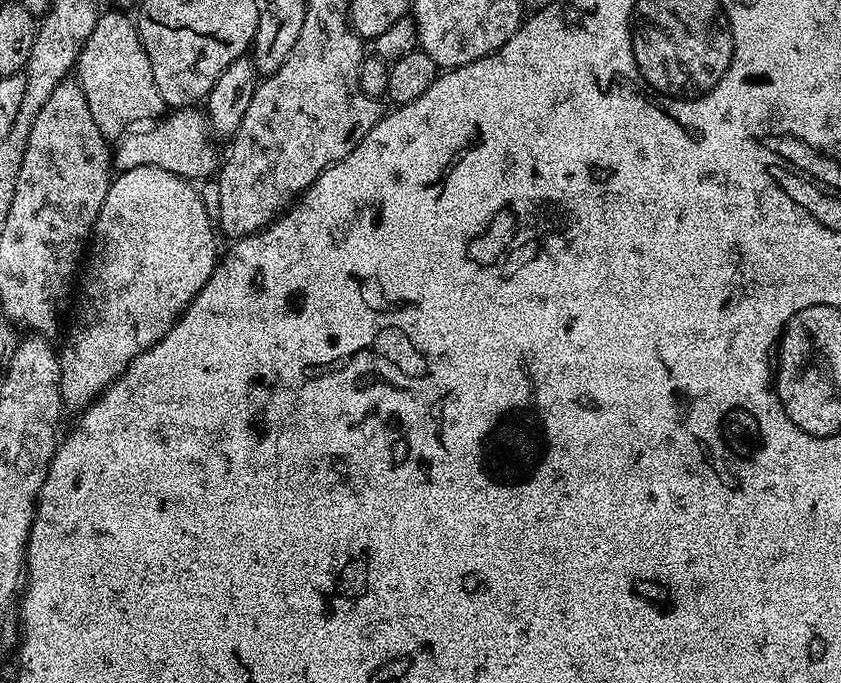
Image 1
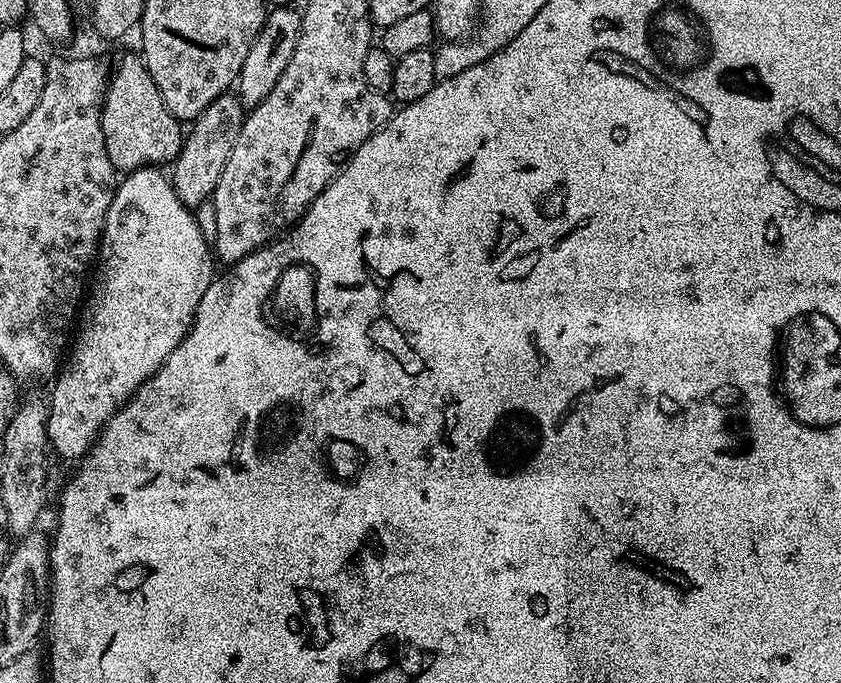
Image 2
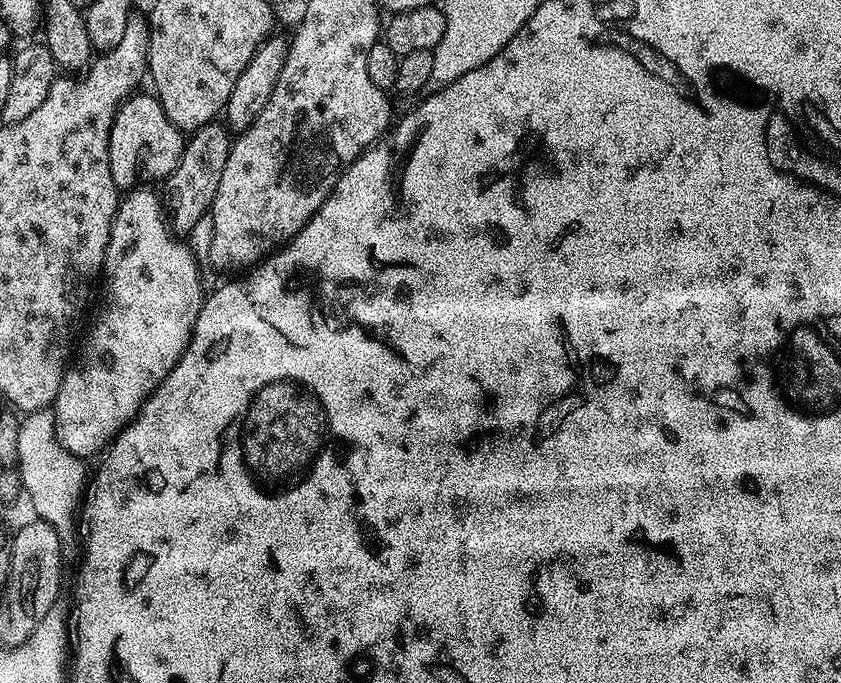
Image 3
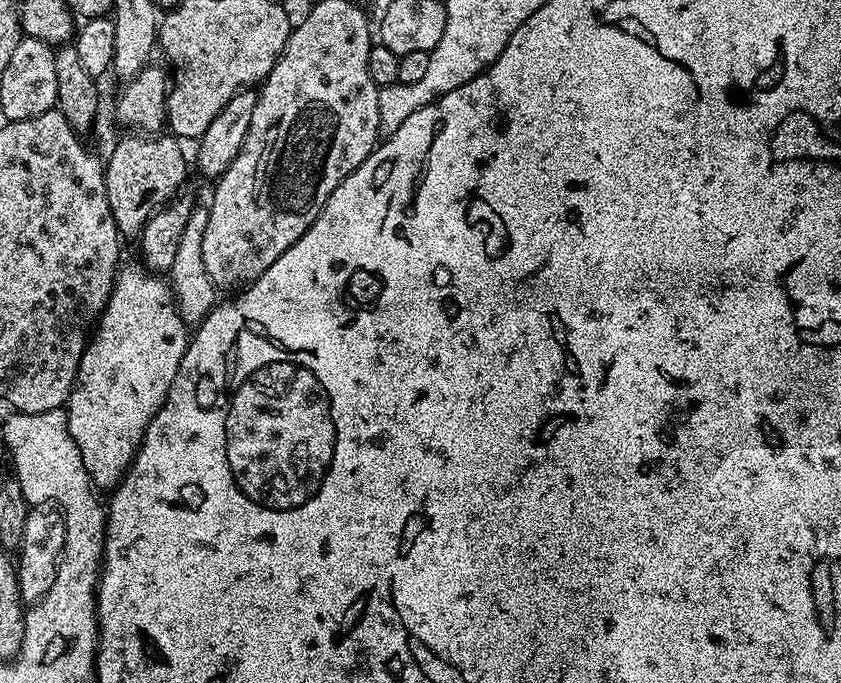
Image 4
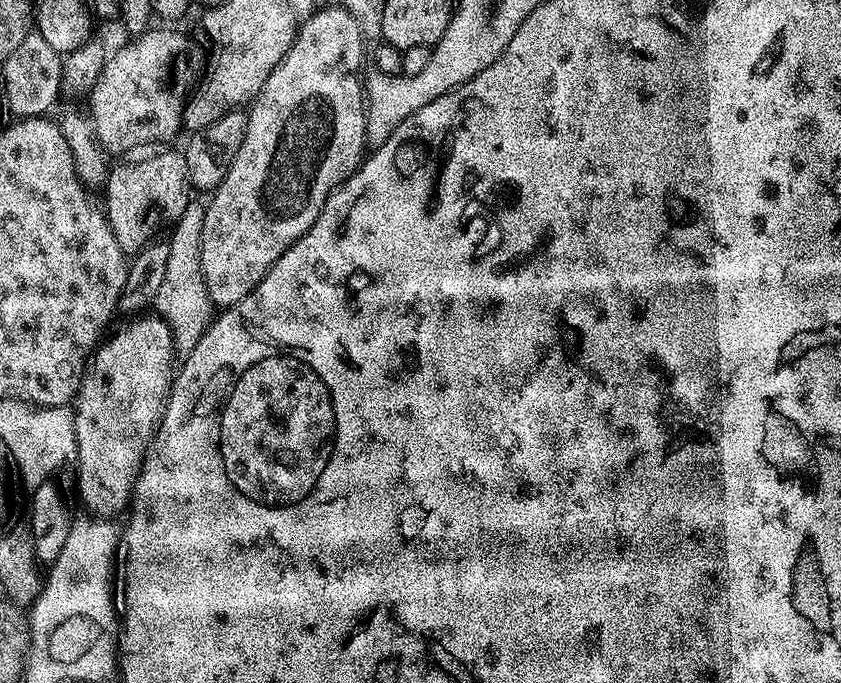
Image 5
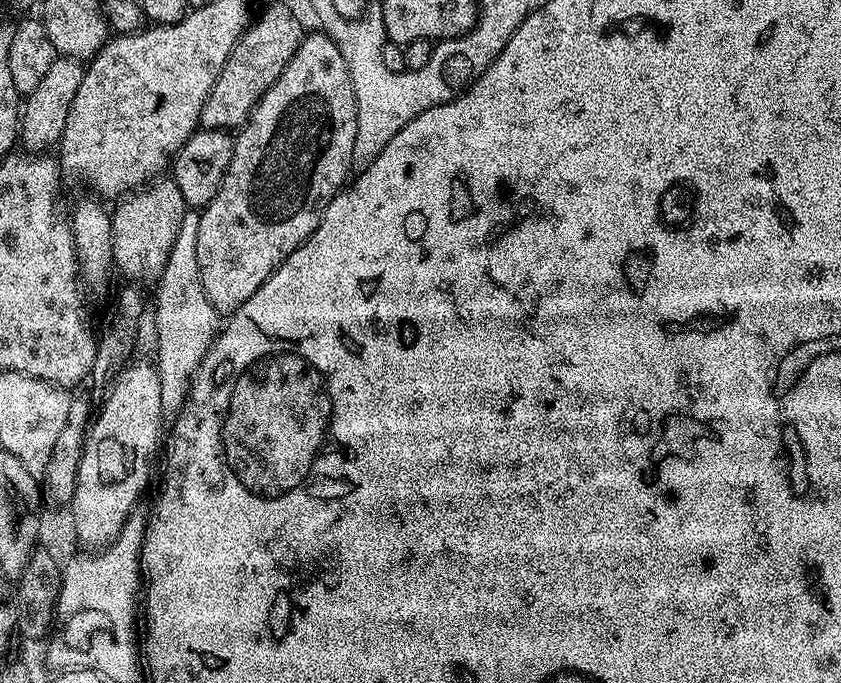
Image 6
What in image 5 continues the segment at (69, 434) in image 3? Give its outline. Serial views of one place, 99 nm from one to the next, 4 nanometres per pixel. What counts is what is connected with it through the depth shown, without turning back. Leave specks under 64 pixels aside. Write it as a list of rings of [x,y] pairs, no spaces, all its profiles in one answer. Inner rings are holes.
[[[136,318],[125,328],[120,328],[116,332],[116,336],[109,335],[104,343],[97,347],[96,351],[90,357],[90,363],[85,371],[84,379],[77,392],[74,401],[74,415],[76,417],[76,451],[74,460],[76,460],[76,484],[80,487],[80,492],[84,495],[84,504],[89,508],[91,515],[96,518],[112,518],[115,512],[123,513],[126,505],[132,499],[132,490],[134,482],[140,473],[140,465],[142,457],[148,452],[148,441],[152,439],[156,433],[156,425],[160,423],[160,419],[164,417],[164,405],[168,398],[168,393],[172,391],[172,381],[174,379],[174,364],[172,368],[172,356],[174,357],[174,349],[172,346],[172,332],[164,327],[164,321],[159,318],[151,318],[152,320],[140,320],[144,318]]]

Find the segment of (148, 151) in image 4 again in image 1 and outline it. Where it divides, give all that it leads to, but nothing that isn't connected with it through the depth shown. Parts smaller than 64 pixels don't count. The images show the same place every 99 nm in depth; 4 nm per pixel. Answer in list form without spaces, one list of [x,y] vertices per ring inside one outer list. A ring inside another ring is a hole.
[[[101,11],[94,34],[90,34],[84,43],[74,69],[74,79],[86,94],[90,114],[105,138],[119,138],[135,125],[132,124],[135,120],[152,122],[166,112],[164,99],[154,82],[154,70],[150,70],[150,58],[136,33],[133,17],[115,11]]]

